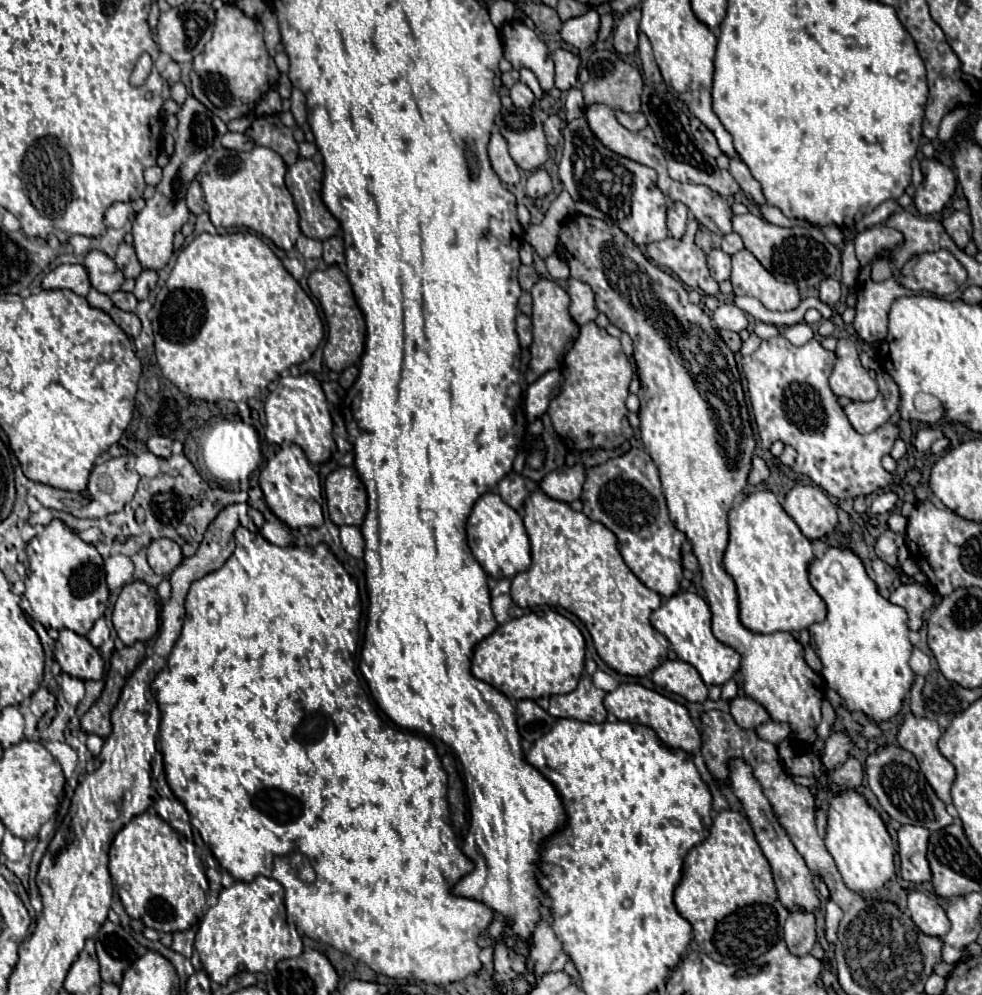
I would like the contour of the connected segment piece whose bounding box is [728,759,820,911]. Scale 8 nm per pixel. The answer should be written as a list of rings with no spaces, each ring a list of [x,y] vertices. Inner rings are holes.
[[[730,759],[728,767],[730,767],[728,779],[730,779],[732,791],[734,791],[734,795],[738,797],[738,801],[744,805],[744,811],[746,811],[746,817],[750,819],[750,823],[752,823],[756,841],[758,841],[764,857],[768,859],[768,863],[770,863],[770,867],[772,867],[776,891],[778,891],[778,895],[780,895],[782,905],[784,905],[788,911],[798,911],[798,909],[818,911],[820,899],[818,899],[816,889],[814,889],[814,877],[812,877],[810,869],[806,867],[802,855],[800,855],[800,853],[796,851],[796,847],[792,845],[790,837],[788,837],[786,831],[784,831],[784,827],[778,823],[778,819],[776,819],[776,815],[774,815],[774,809],[770,807],[770,801],[766,799],[766,795],[764,795],[764,791],[762,791],[762,785],[758,783],[758,779],[754,779],[754,773],[750,771],[750,763],[746,763],[744,759]]]

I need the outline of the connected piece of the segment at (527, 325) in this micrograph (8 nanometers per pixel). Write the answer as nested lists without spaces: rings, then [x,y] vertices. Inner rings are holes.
[[[518,313],[518,317],[516,317],[516,333],[518,333],[518,339],[520,339],[522,347],[528,347],[532,343],[532,321],[530,321],[528,315]]]

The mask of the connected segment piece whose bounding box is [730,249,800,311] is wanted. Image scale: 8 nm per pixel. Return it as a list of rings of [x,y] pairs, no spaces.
[[[748,249],[732,257],[730,281],[734,285],[734,295],[756,297],[770,311],[790,311],[800,303],[798,287],[776,281]]]

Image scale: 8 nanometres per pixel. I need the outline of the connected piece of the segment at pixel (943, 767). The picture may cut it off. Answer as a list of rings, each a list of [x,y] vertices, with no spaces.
[[[912,713],[904,719],[900,731],[898,731],[898,743],[902,749],[914,753],[918,759],[920,769],[924,771],[928,783],[936,791],[938,799],[946,805],[952,803],[950,789],[956,779],[954,765],[938,751],[938,739],[940,739],[940,727],[932,719],[914,717]]]

